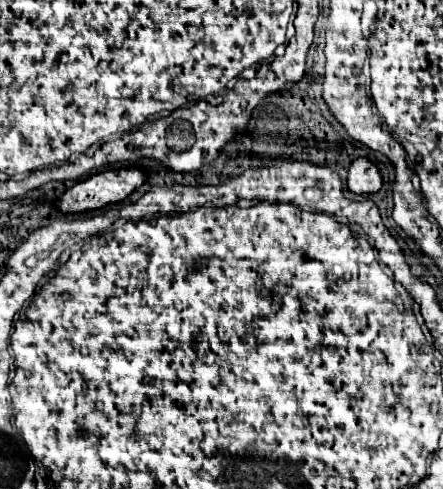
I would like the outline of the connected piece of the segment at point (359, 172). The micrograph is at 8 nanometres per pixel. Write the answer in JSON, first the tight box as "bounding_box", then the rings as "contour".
{"bounding_box":[348,158,382,194],"contour":[[[356,158],[350,164],[348,172],[348,188],[356,194],[368,194],[368,192],[378,192],[382,188],[382,174],[380,168],[368,160],[368,158]]]}

